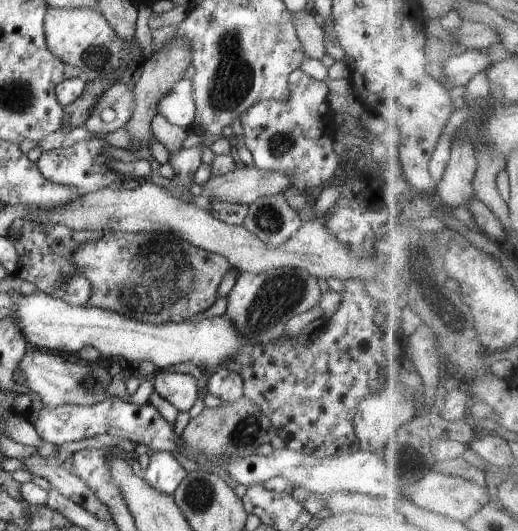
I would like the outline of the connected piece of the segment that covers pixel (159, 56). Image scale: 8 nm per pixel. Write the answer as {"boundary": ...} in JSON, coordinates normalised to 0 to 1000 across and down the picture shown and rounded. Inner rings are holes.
{"boundary":[[[344,72],[344,75],[336,75],[332,83],[324,83],[324,87],[317,87],[313,94],[305,94],[301,102],[295,102],[295,105],[278,117],[270,151],[263,154],[263,162],[255,168],[259,177],[259,211],[255,211],[251,226],[247,226],[247,232],[241,235],[241,243],[249,250],[253,266],[259,271],[259,275],[253,275],[255,281],[290,281],[297,267],[290,249],[293,249],[293,226],[303,215],[301,196],[340,154],[351,151],[359,128],[367,124],[369,115],[371,109],[367,109],[363,83],[359,83],[351,72]]]}

